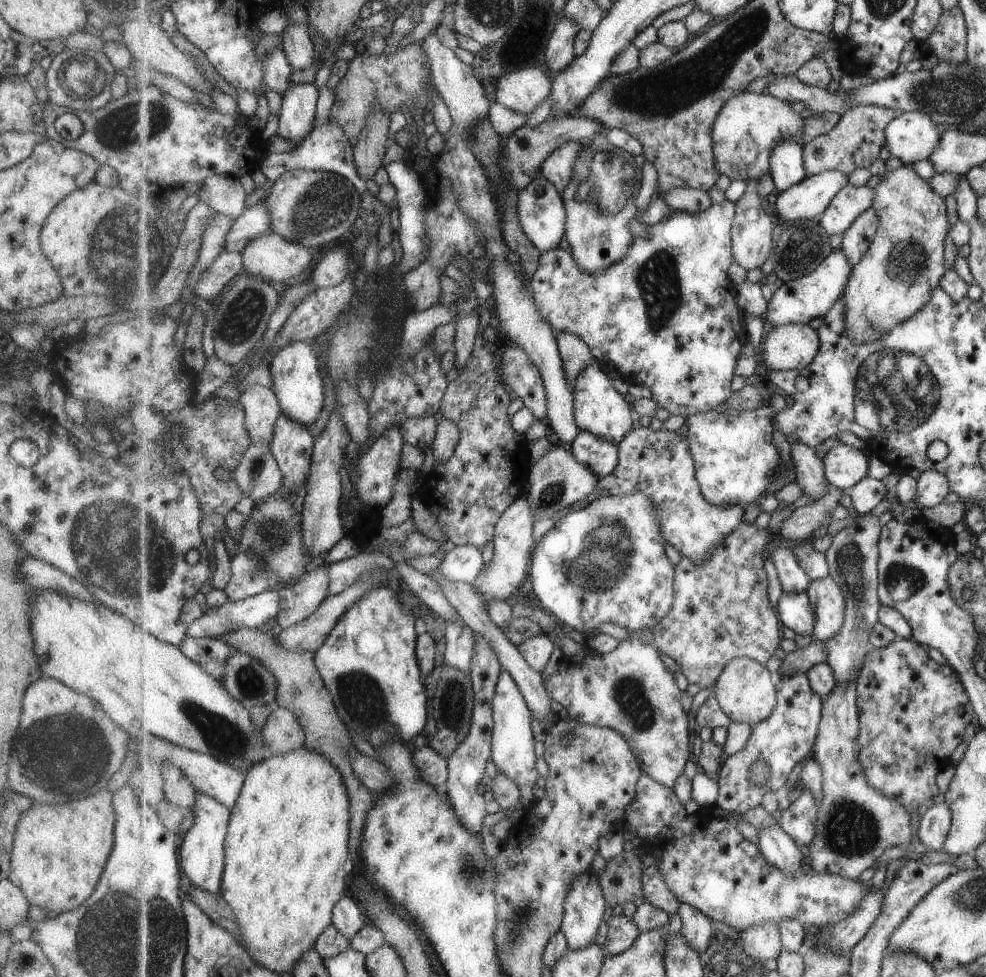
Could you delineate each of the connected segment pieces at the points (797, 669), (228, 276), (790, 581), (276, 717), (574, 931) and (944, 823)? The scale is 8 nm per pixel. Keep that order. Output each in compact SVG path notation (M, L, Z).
M813 640L806 647L796 649L781 660L780 668L772 673L774 682L777 683L783 677L808 673L814 666L828 662L828 644L826 641Z
M224 250L210 266L201 273L201 278L196 282L194 289L197 290L197 297L206 302L211 302L215 300L215 298L219 298L221 290L225 290L225 288L243 272L245 272L245 268L242 252L234 253L233 251Z
M775 542L771 560L778 572L783 592L799 594L808 590L813 580L797 560L794 550L778 547Z
M276 706L262 730L270 755L282 755L306 744L306 732L297 715L288 708Z
M587 871L574 878L564 904L562 931L571 949L589 946L599 932L608 900L593 872Z
M941 801L929 807L921 816L917 834L929 850L943 852L949 827L950 810L944 801Z

